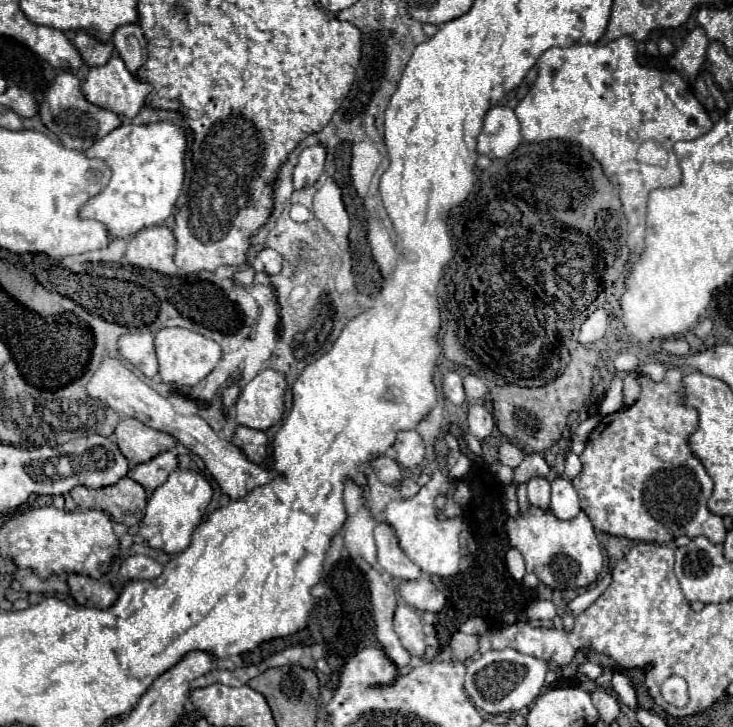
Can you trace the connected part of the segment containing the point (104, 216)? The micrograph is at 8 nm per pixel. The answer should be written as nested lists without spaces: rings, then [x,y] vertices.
[[[169,121],[151,125],[123,123],[99,139],[85,151],[85,155],[105,161],[111,169],[111,181],[97,197],[91,197],[81,207],[81,219],[103,223],[107,233],[115,239],[125,239],[145,227],[161,225],[169,215],[173,215],[175,201],[183,191],[185,147],[187,141],[183,129]]]

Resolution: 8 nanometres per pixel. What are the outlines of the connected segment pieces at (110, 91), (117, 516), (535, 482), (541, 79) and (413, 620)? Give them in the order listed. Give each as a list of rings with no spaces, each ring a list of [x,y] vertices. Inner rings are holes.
[[[113,55],[105,65],[91,67],[87,73],[87,79],[83,83],[83,93],[89,103],[93,103],[101,109],[109,109],[121,117],[135,117],[139,113],[139,109],[143,107],[149,91],[151,91],[151,85],[139,81],[133,73],[129,73],[119,55]]]
[[[123,477],[117,485],[103,489],[89,489],[77,485],[71,489],[73,501],[83,509],[101,509],[123,525],[137,525],[143,521],[147,491],[133,479]]]
[[[531,477],[527,483],[527,489],[529,489],[529,501],[535,507],[541,507],[541,509],[549,507],[551,487],[549,487],[549,481],[545,477]]]
[[[621,37],[607,45],[593,45],[593,43],[579,45],[577,43],[571,47],[551,47],[539,57],[537,67],[539,67],[539,75],[535,85],[515,109],[517,119],[521,121],[523,139],[529,143],[539,143],[547,139],[565,139],[589,149],[593,157],[601,163],[603,173],[619,189],[623,213],[627,217],[627,227],[629,227],[629,235],[627,235],[629,249],[633,253],[643,253],[649,193],[659,187],[679,185],[681,181],[681,167],[673,153],[673,145],[683,139],[689,141],[689,139],[697,139],[705,135],[709,129],[713,129],[713,121],[709,119],[707,111],[697,101],[691,87],[685,83],[685,79],[677,71],[649,69],[637,63],[637,43],[631,37]],[[647,139],[657,139],[659,143],[665,145],[669,153],[669,161],[665,167],[643,165],[635,159],[639,145]]]
[[[397,607],[395,619],[393,619],[395,631],[401,639],[401,645],[409,651],[411,657],[425,657],[425,633],[423,633],[423,623],[421,617],[413,607]]]

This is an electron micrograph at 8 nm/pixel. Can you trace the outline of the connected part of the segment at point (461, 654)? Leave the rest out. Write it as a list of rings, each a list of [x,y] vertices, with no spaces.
[[[455,633],[451,639],[451,653],[457,661],[467,661],[477,653],[477,637],[475,635],[465,635],[465,633]]]

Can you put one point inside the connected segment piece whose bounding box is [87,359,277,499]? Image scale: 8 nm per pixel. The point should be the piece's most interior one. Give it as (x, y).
(120, 388)

